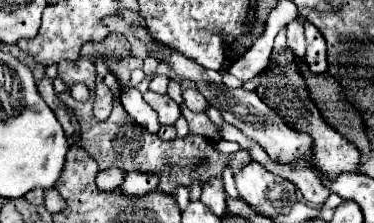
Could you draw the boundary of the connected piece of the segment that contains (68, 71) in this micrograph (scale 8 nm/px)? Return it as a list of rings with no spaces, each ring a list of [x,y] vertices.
[[[78,59],[76,63],[60,61],[58,63],[58,77],[70,87],[74,83],[86,83],[90,89],[90,99],[86,103],[78,103],[72,99],[70,91],[60,93],[60,99],[66,107],[72,109],[80,123],[80,145],[82,149],[98,163],[98,169],[110,169],[120,167],[126,171],[144,171],[144,173],[158,173],[160,185],[158,189],[166,193],[174,193],[178,183],[184,187],[190,187],[192,179],[198,179],[200,183],[208,181],[210,177],[220,177],[226,167],[232,169],[232,173],[238,173],[244,165],[250,163],[250,155],[246,151],[238,151],[234,155],[224,155],[214,149],[214,143],[200,135],[186,135],[184,139],[174,141],[162,141],[158,135],[148,133],[138,123],[134,123],[128,113],[122,109],[122,103],[114,103],[112,115],[106,121],[98,121],[92,113],[92,87],[96,79],[96,65],[86,59]]]

